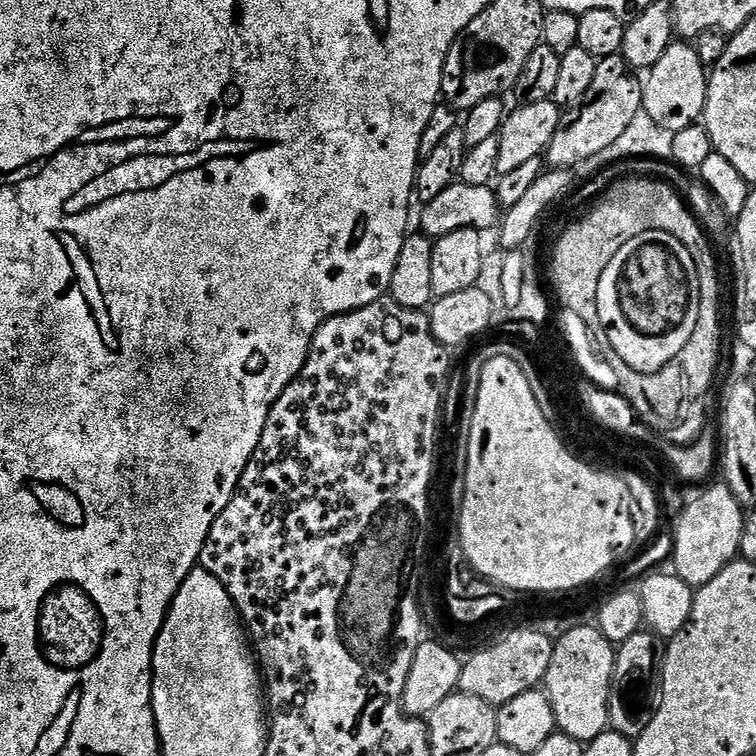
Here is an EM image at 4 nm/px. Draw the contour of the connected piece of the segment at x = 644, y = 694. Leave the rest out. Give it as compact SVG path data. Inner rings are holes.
M641 630L619 645L616 653L616 678L610 705L610 724L629 738L638 738L654 722L664 697L665 641L651 630Z

